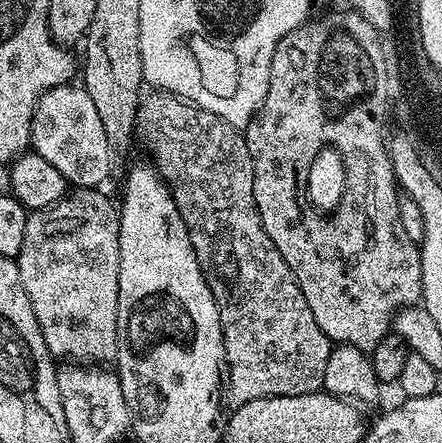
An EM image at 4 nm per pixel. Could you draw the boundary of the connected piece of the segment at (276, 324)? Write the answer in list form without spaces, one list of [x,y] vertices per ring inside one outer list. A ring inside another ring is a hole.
[[[155,89],[140,98],[139,108],[135,114],[134,138],[138,142],[139,139],[143,142],[144,149],[151,154],[150,162],[167,183],[167,188],[171,190],[173,201],[181,213],[181,221],[185,221],[185,229],[189,229],[189,241],[197,253],[197,261],[201,265],[205,281],[217,301],[223,330],[223,344],[227,350],[227,394],[230,406],[237,408],[254,399],[277,397],[278,395],[304,395],[310,391],[320,390],[325,377],[325,361],[329,361],[329,353],[333,344],[329,337],[325,337],[325,333],[321,333],[321,325],[317,325],[316,319],[313,318],[313,312],[309,309],[289,265],[285,265],[285,257],[281,257],[281,253],[277,253],[277,245],[273,245],[273,241],[269,241],[269,237],[265,233],[265,225],[261,225],[261,213],[257,213],[257,201],[253,197],[253,181],[255,180],[253,157],[249,157],[247,141],[241,134],[240,128],[230,127],[221,117],[201,109],[196,103],[188,103],[186,99],[181,99],[178,95],[170,95],[167,91]]]

